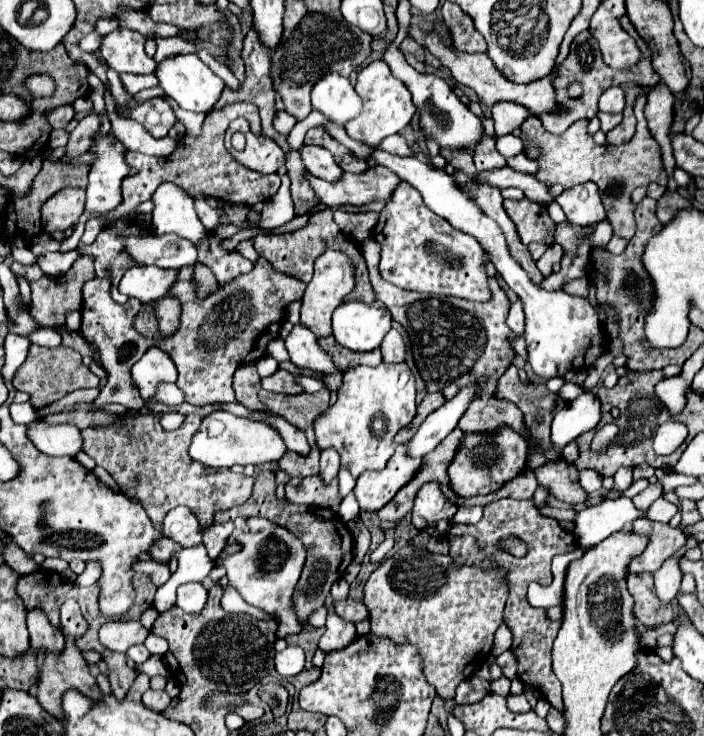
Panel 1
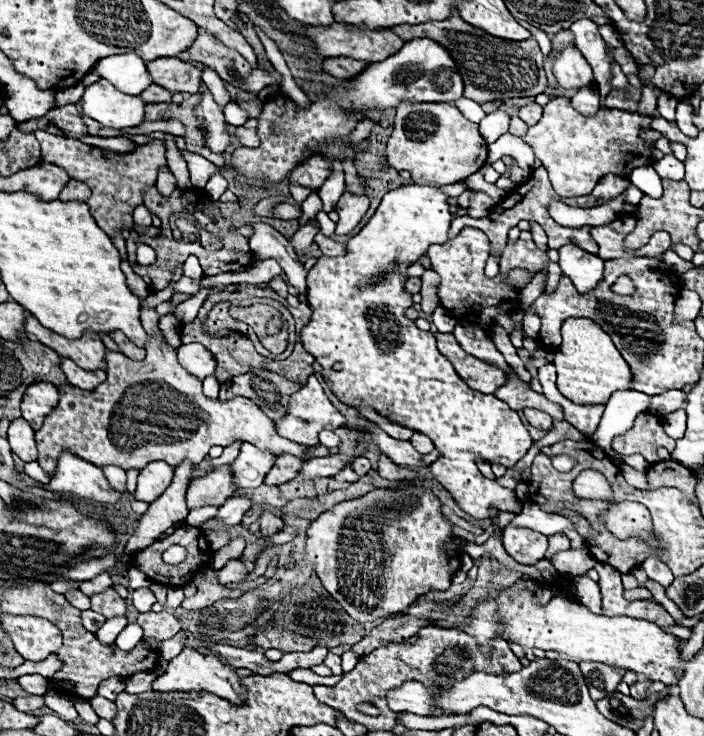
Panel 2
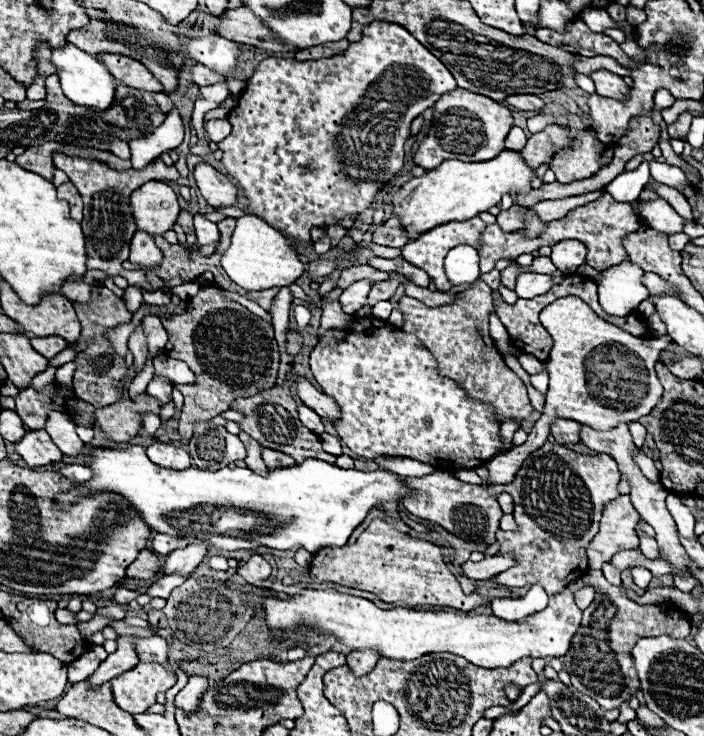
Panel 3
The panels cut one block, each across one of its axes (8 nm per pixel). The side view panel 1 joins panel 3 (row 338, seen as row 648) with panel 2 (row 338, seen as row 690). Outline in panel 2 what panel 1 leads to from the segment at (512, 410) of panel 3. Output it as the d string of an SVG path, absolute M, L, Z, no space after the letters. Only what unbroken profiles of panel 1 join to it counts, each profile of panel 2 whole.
M438 332L436 340L438 340L438 350L442 352L442 356L446 356L452 362L458 376L472 390L492 394L496 388L500 388L506 382L506 376L504 376L502 370L498 370L498 368L494 368L494 366L466 354L452 334Z

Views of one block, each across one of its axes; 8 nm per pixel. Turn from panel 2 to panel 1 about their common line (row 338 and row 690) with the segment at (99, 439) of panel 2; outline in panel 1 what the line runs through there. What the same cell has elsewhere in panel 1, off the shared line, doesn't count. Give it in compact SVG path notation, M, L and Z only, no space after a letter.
M148 690L148 692L144 692L144 698L142 698L142 702L154 712L164 712L168 708L170 700L172 698L166 694L166 690Z

